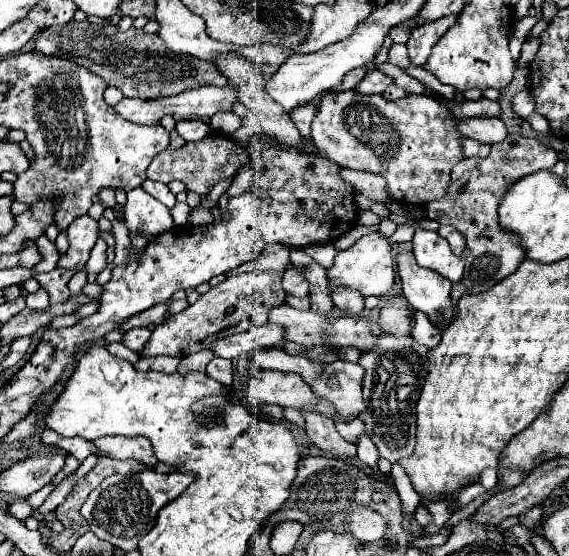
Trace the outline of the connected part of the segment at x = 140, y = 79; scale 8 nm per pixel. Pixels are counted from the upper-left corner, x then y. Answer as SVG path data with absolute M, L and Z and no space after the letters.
M72 20L70 24L50 26L34 38L34 52L76 62L78 66L84 66L86 70L102 76L110 86L122 90L126 98L162 100L166 96L176 96L180 92L206 84L224 86L228 82L224 76L220 76L218 68L212 62L204 62L192 56L180 58L166 50L158 34L146 34L144 30L136 28L118 32L118 28L112 24L102 26Z

